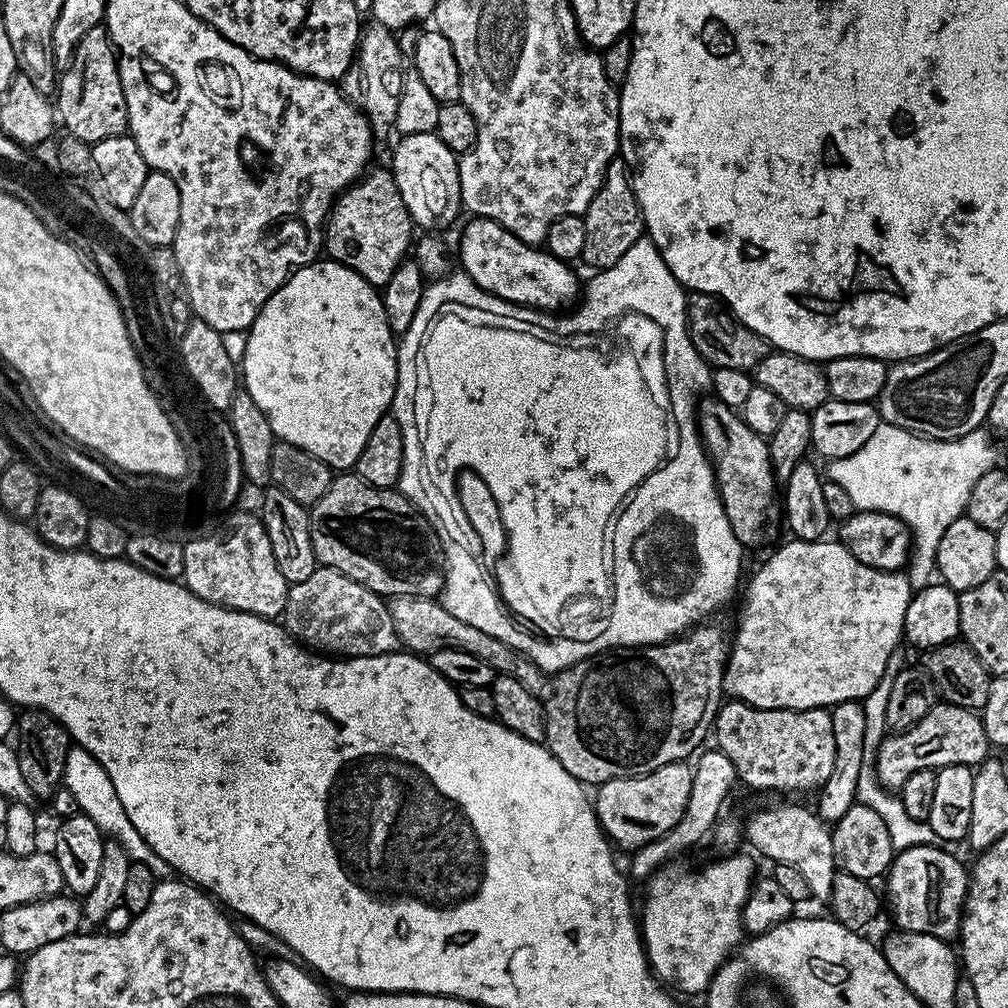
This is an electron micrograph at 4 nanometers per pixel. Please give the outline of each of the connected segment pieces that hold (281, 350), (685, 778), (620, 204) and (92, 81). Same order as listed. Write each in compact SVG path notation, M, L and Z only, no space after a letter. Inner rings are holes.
M320 258L305 268L293 272L286 283L264 303L262 310L254 318L248 332L246 354L242 361L242 384L250 394L250 398L254 398L254 402L258 402L258 406L262 406L262 414L266 414L266 418L270 418L270 426L277 441L285 440L314 454L314 458L326 462L333 470L352 470L355 469L358 462L358 454L362 454L362 449L366 447L366 442L370 439L370 430L374 430L374 426L378 426L378 418L389 415L392 399L396 393L397 351L398 340L388 324L381 293L345 264L339 264L331 258Z
M684 762L667 764L644 776L623 776L599 785L595 789L596 796L594 792L594 807L605 837L617 849L628 850L662 838L683 817L690 798L692 771Z
M617 158L610 162L604 175L604 184L598 190L598 194L594 194L594 198L590 202L590 206L584 211L583 217L586 226L586 246L582 246L582 260L583 263L588 263L592 270L603 270L614 266L614 262L618 262L618 258L622 258L622 254L626 254L626 250L630 250L630 246L634 246L634 242L638 242L645 235L644 215L640 213L628 166L623 159Z
M101 26L86 30L71 64L59 73L58 91L54 96L55 111L59 119L60 116L64 119L67 135L82 138L89 146L107 136L121 135L128 126L123 107L118 106L121 100L120 65L108 38L108 29ZM84 108L89 108L89 112Z

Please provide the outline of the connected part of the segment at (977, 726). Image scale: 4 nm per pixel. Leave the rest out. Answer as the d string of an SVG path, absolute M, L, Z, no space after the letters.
M937 702L912 728L885 735L877 747L875 774L887 790L900 790L916 771L939 770L955 764L979 766L989 759L990 745L983 719L973 709Z

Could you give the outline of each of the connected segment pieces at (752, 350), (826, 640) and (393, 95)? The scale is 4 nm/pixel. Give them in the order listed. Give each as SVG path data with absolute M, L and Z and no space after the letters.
M689 291L686 299L688 337L690 342L694 342L696 353L709 366L751 373L758 366L758 362L762 362L762 358L768 356L770 351L768 341L762 338L762 334L754 334L754 330L750 330L741 320L736 319L727 307L713 302L704 292Z
M792 538L789 541L789 544L782 545L777 552L769 554L768 561L753 574L752 581L748 584L748 593L744 596L744 609L740 612L740 621L737 622L736 632L734 628L734 635L730 640L728 665L724 671L724 691L733 700L740 700L743 704L766 710L828 708L847 700L863 701L882 678L890 654L893 654L896 648L901 647L906 606L912 601L914 590L908 584L907 575L903 571L883 572L866 566L862 562L858 562L858 558L854 558L854 554L850 554L847 548L835 539L798 540Z
M372 22L361 33L360 47L357 49L357 63L364 78L362 110L372 128L373 137L386 140L395 133L398 104L401 102L401 88L404 85L406 58L399 47L395 33L388 27Z

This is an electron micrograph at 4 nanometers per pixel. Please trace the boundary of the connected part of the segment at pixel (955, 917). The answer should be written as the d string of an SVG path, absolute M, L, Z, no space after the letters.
M914 845L909 848L897 851L892 858L892 864L888 867L886 873L886 881L888 880L888 896L886 892L886 908L892 911L892 916L896 919L895 927L902 932L913 932L914 934L930 934L939 940L946 940L949 942L955 941L960 935L960 918L964 915L964 899L968 893L968 877L970 875L969 869L964 868L964 864L952 852L947 852L947 847L937 845Z

